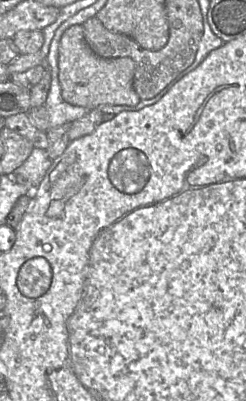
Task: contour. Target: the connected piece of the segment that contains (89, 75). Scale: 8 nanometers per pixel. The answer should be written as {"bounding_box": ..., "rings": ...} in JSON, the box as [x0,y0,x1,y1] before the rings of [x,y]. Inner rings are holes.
{"bounding_box":[58,25,141,109],"rings":[[[83,25],[69,27],[58,47],[61,94],[65,102],[95,109],[100,105],[137,105],[141,98],[134,89],[135,63],[130,57],[103,58],[92,51],[85,40]]]}

